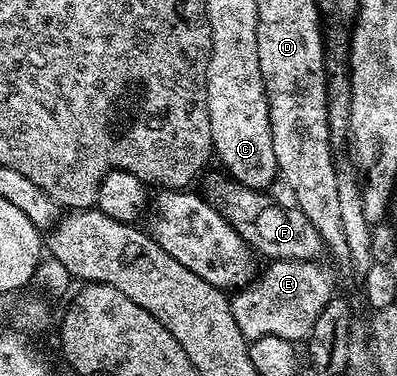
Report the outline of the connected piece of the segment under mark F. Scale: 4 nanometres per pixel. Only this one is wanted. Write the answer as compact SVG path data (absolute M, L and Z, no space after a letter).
M232 178L224 179L210 182L207 199L213 207L220 210L225 221L240 234L243 242L247 242L258 257L267 256L270 261L316 261L321 256L319 254L323 252L323 243L320 232L298 207L280 208L277 204L269 204L268 198L258 189L238 184Z

